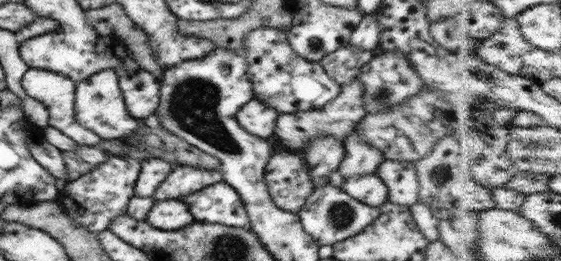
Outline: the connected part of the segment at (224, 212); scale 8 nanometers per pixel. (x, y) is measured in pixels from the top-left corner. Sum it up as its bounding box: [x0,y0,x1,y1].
[182,180,248,227]

